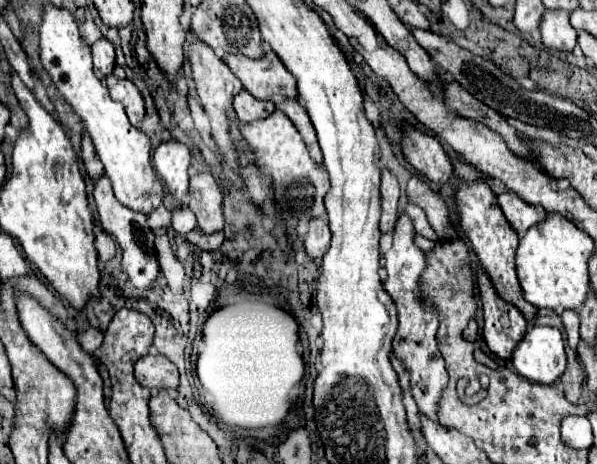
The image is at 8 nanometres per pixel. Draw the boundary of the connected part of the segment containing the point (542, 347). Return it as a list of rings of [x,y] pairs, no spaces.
[[[530,326],[512,350],[514,370],[540,384],[552,384],[566,368],[564,338],[558,328]]]

